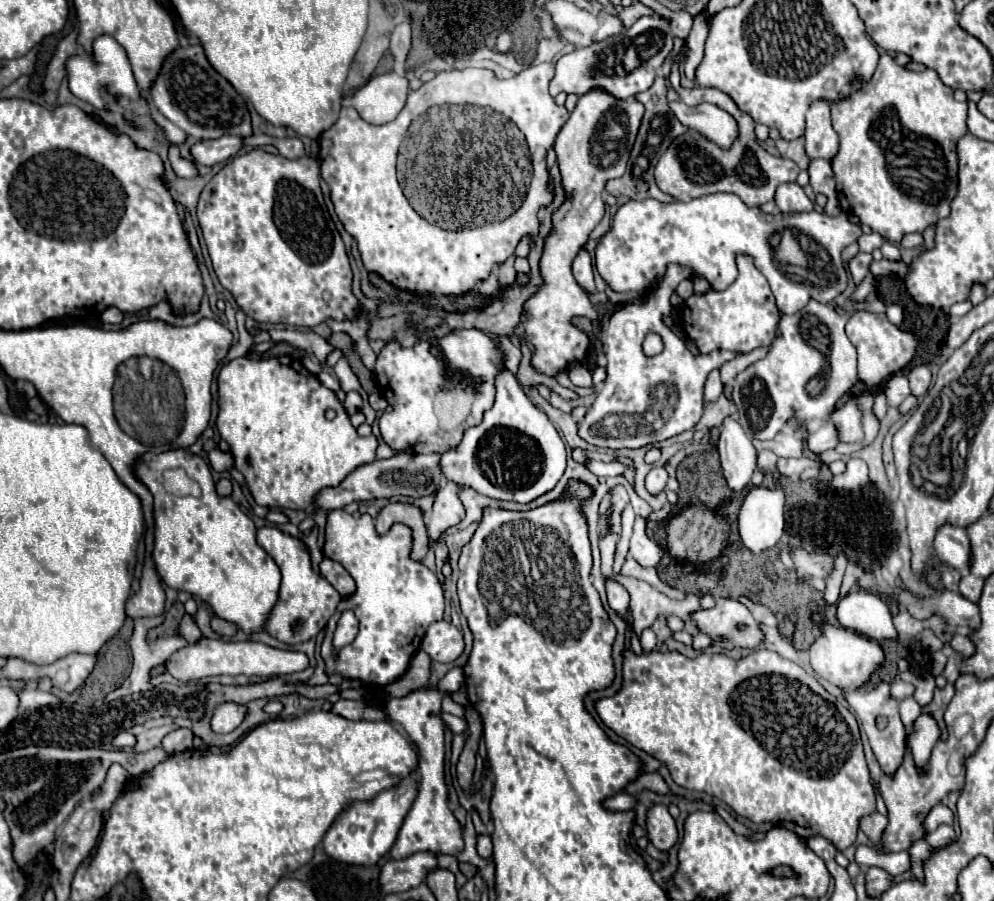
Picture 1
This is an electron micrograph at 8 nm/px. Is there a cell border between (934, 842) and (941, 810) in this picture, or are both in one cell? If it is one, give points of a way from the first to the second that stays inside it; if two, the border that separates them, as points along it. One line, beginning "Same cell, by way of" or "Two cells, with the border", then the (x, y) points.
Two cells, with the border (926, 833), (930, 831), (935, 831), (940, 825), (953, 826)

